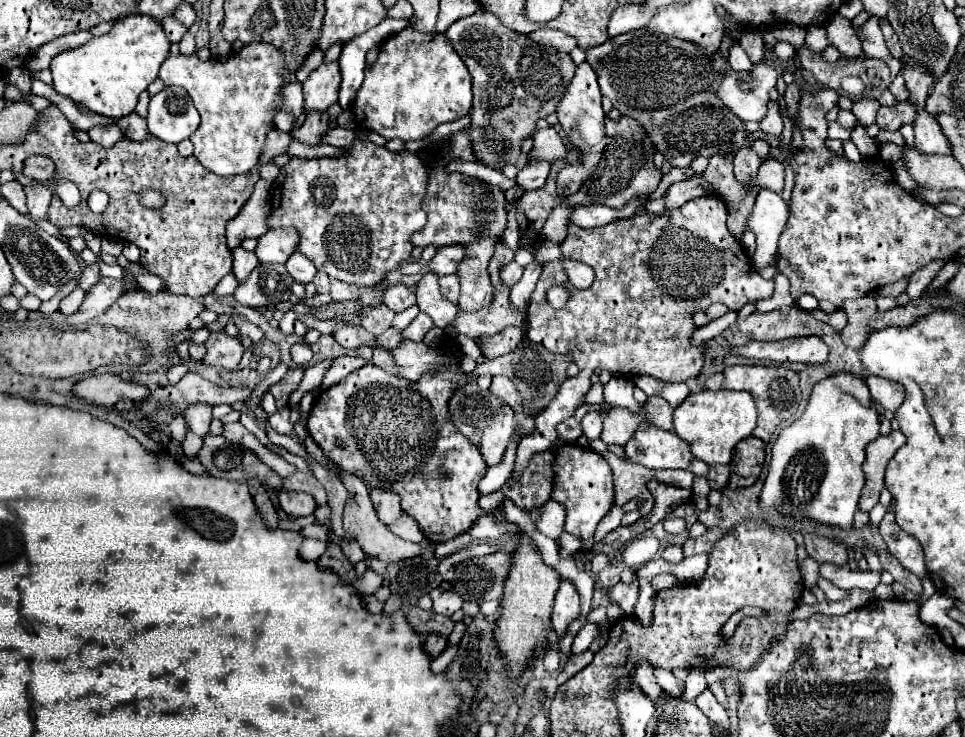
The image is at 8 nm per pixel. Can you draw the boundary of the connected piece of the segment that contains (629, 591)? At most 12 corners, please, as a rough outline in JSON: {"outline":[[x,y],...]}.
{"outline":[[637,580],[607,590],[609,602],[631,616],[637,602]]}

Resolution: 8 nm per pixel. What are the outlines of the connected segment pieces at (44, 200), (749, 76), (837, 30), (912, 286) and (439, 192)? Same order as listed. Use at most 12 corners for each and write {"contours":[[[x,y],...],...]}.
{"contours":[[[25,186],[29,216],[45,220],[51,188]],[[769,62],[729,72],[719,98],[741,120],[761,122],[779,70]],[[843,16],[829,18],[827,38],[849,58],[865,57]],[[931,262],[911,276],[909,300],[917,300],[945,262]],[[465,132],[433,148],[427,224],[413,246],[463,244],[459,310],[493,302],[487,264],[501,238],[497,186],[447,174],[475,160]]]}

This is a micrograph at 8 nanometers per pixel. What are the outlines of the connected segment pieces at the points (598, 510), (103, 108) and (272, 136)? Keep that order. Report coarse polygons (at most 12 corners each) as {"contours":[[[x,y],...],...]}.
{"contours":[[[567,444],[555,454],[553,500],[565,531],[593,538],[613,506],[601,454]],[[139,14],[57,54],[57,94],[109,118],[135,110],[171,42]],[[271,130],[265,140],[259,166],[285,154],[291,136],[281,130]]]}

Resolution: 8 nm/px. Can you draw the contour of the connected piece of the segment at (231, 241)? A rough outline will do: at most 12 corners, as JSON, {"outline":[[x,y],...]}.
{"outline":[[259,180],[241,212],[227,224],[227,246],[267,232],[269,182]]}

